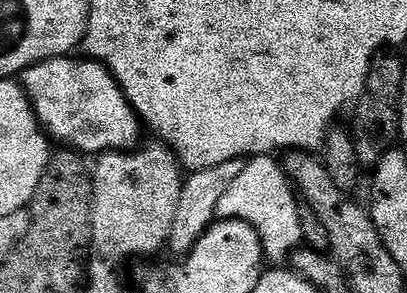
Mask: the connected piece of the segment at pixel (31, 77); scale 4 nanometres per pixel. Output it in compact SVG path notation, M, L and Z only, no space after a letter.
M87 57L76 58L47 59L35 63L33 67L28 67L22 72L22 86L32 103L33 111L36 112L37 121L55 142L57 139L58 142L64 143L60 145L84 157L89 157L88 155L99 157L106 151L127 151L135 148L141 142L142 120L128 102L120 82L112 76L112 72L103 63Z

